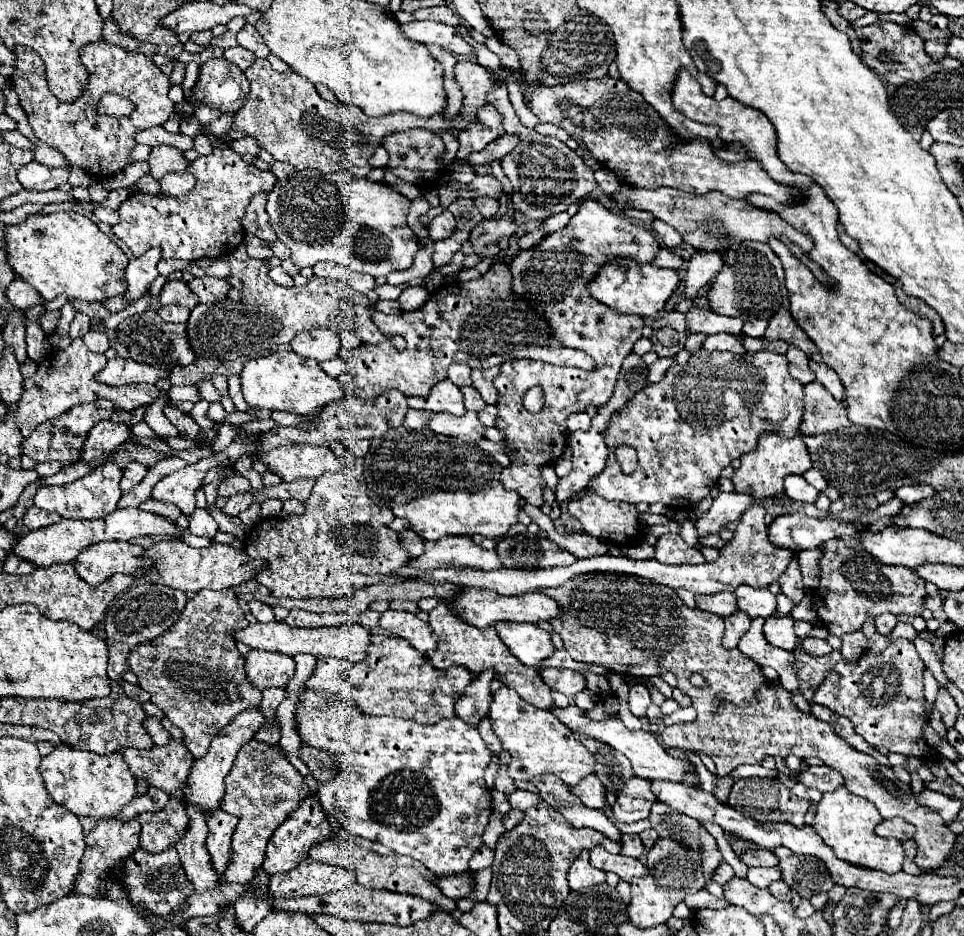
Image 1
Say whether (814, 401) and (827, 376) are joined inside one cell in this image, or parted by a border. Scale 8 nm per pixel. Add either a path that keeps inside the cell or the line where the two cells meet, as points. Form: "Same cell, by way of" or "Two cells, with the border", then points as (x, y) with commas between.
Two cells, with the border (816, 381), (823, 384), (823, 386), (825, 386), (825, 388), (831, 394), (833, 394), (833, 396), (837, 398), (837, 400), (844, 401)

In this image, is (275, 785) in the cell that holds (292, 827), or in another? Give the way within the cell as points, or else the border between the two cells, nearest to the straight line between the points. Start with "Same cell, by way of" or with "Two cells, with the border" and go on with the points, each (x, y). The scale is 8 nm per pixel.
Two cells, with the border (266, 857), (266, 847), (273, 832), (276, 832), (276, 829), (283, 824), (289, 814), (297, 810), (299, 804), (305, 798), (309, 798), (312, 795)

